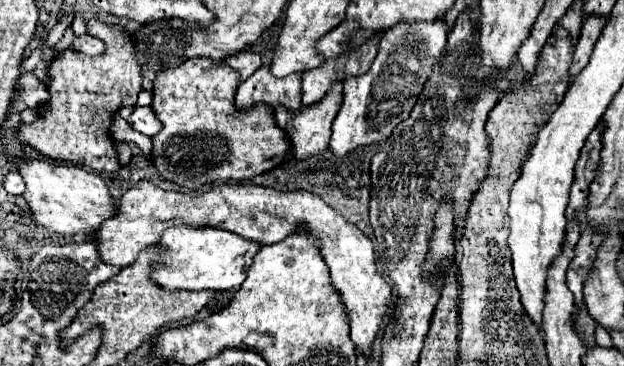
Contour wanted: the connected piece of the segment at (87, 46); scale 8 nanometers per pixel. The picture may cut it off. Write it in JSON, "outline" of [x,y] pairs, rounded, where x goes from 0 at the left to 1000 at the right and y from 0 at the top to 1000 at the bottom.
{"outline":[[[133,93],[133,98],[120,98],[120,104],[117,104],[114,131],[123,131],[123,137],[133,142],[133,148],[152,153],[152,148],[162,148],[162,142],[165,142],[165,115],[159,115],[155,104],[149,104],[149,98],[143,98],[143,93]]]}

